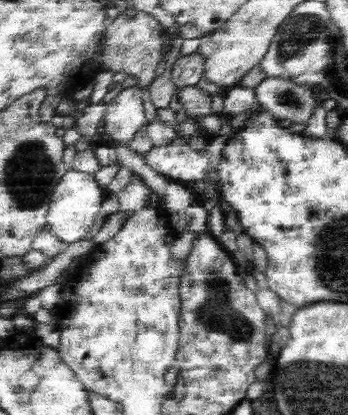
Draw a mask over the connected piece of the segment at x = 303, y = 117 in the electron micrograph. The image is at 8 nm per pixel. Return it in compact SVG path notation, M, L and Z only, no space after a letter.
M266 78L254 90L256 101L265 111L275 119L289 120L294 124L305 124L320 103L311 86L291 80Z

